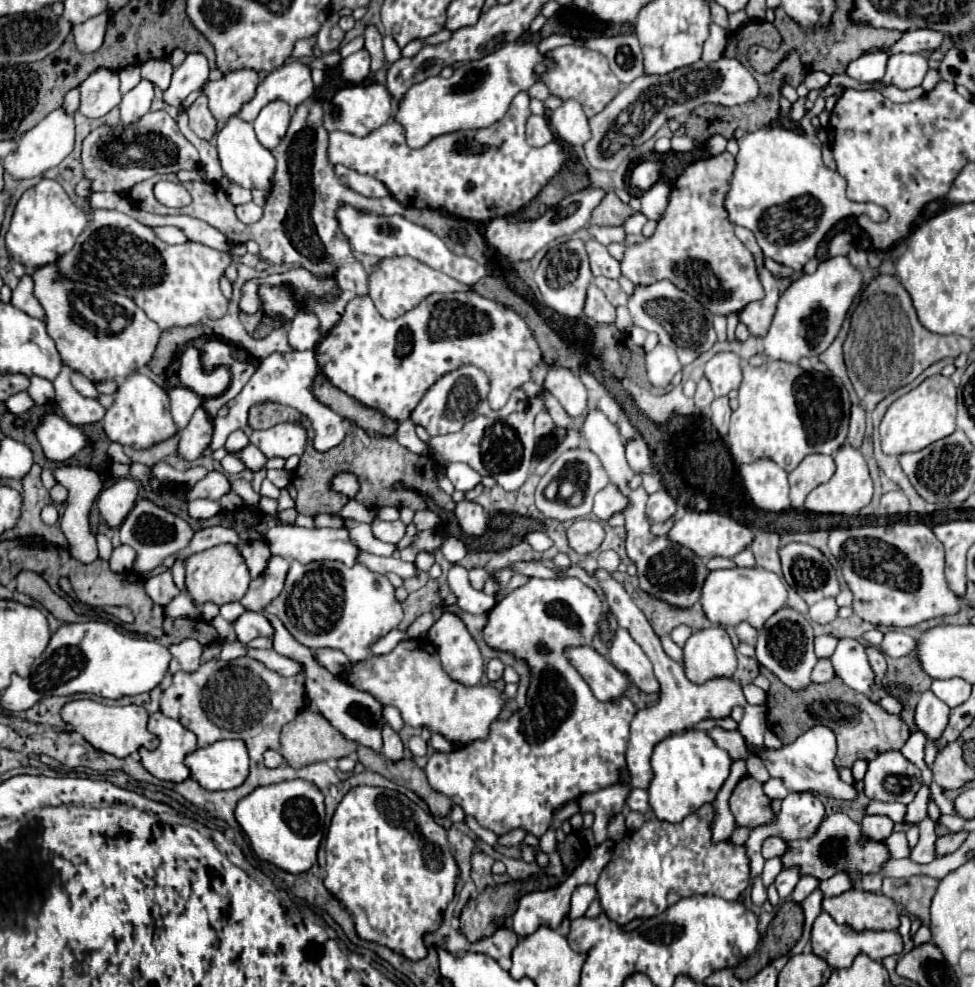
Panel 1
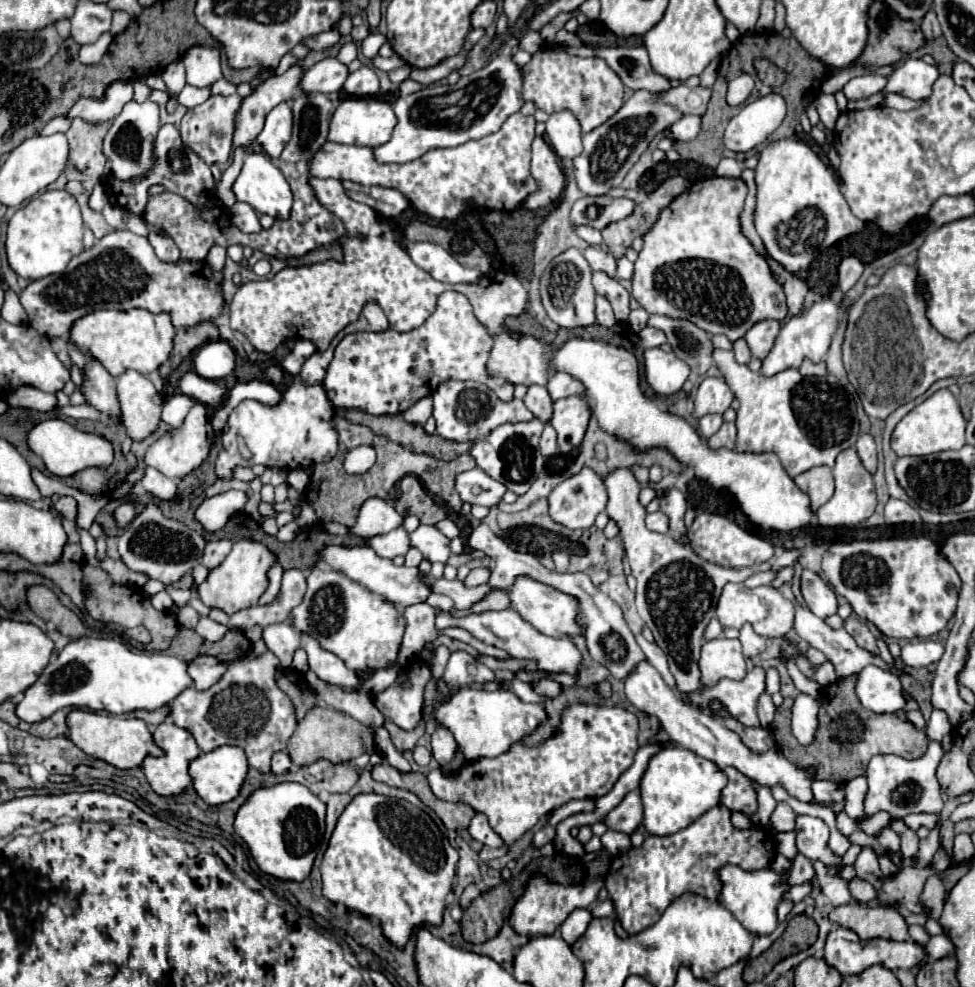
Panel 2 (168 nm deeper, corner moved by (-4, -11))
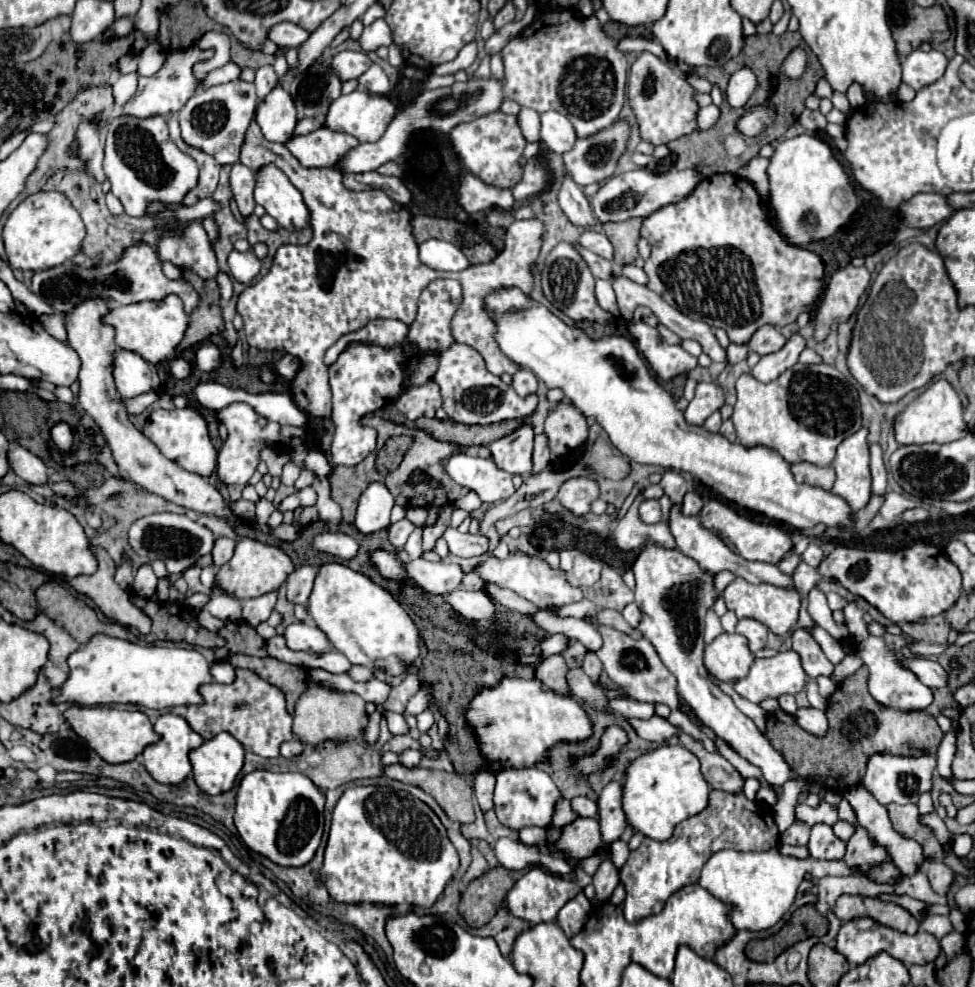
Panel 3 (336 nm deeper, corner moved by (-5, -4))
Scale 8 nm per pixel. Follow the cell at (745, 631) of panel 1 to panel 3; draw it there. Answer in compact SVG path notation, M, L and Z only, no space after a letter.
M740 619L738 625L736 625L736 633L744 635L748 639L748 645L750 645L752 653L764 649L764 645L766 645L768 629L756 619Z

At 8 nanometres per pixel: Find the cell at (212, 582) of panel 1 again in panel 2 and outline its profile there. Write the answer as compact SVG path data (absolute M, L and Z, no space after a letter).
M239 540L233 544L233 550L223 560L223 564L213 568L209 572L207 580L203 584L199 584L197 594L205 606L219 608L225 614L233 614L243 608L257 606L261 594L267 590L267 584L269 584L267 572L275 562L277 562L277 558L267 546L253 542L253 540Z

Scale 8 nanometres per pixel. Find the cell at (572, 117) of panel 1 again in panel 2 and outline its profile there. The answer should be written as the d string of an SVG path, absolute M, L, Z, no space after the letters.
M563 110L551 114L545 128L545 140L559 158L575 158L583 152L583 132L571 112Z

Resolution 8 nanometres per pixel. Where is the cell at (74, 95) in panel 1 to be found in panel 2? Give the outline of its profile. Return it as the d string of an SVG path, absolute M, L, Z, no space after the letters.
M59 116L59 118L53 118L39 134L41 134L41 136L49 136L49 134L55 134L55 132L65 132L65 130L69 128L69 124L71 124L69 118L65 118L65 116L61 118L61 116Z

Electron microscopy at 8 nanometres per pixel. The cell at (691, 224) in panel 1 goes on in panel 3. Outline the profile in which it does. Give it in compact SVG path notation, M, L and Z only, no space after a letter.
M732 173L706 177L686 199L664 205L648 215L642 223L640 235L652 247L652 255L644 263L644 271L648 275L646 287L690 319L724 329L730 341L738 345L748 343L752 333L766 323L774 327L794 323L802 309L812 309L824 283L824 265L818 255L804 247L790 245L776 231L766 205L752 183Z

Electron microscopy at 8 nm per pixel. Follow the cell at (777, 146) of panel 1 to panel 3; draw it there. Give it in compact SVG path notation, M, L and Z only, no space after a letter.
M802 133L784 139L774 147L768 165L770 179L770 211L774 225L788 243L806 247L812 241L826 239L844 227L858 209L858 199L844 167L832 149L818 137Z

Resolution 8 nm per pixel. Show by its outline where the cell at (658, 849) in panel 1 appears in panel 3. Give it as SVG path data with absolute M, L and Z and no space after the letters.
M714 789L710 793L708 807L702 813L682 821L668 841L654 841L650 837L644 837L644 841L640 843L642 847L638 847L624 863L624 867L620 869L620 881L626 889L626 899L622 905L626 921L636 923L644 917L660 913L662 905L674 891L700 879L700 869L716 851L768 851L776 847L778 841L780 833L770 807L748 801L744 793L730 795Z

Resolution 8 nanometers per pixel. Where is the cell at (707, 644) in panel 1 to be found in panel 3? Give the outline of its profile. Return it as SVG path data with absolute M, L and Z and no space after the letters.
M722 633L706 645L704 665L718 681L736 681L746 677L754 655L746 645L746 637L738 633Z

